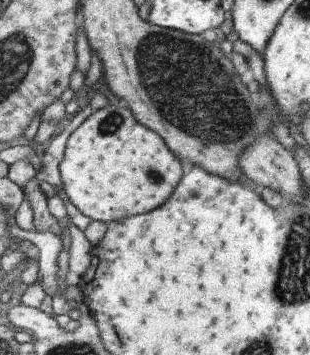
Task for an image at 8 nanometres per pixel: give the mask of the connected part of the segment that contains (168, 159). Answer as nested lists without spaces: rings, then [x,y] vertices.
[[[107,104],[93,114],[86,114],[81,118],[81,125],[68,139],[64,160],[60,163],[60,173],[62,188],[80,213],[91,220],[111,223],[132,215],[150,213],[164,205],[164,201],[170,197],[172,189],[180,181],[182,169],[178,156],[172,155],[166,149],[164,139],[152,129],[140,125],[128,107]]]

